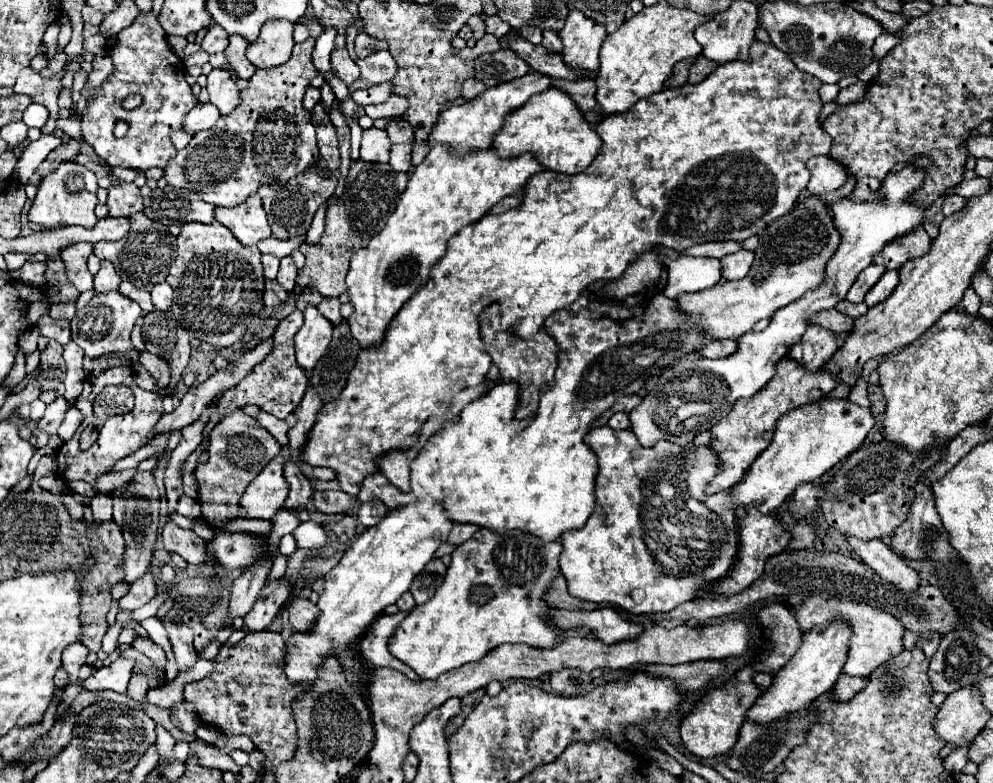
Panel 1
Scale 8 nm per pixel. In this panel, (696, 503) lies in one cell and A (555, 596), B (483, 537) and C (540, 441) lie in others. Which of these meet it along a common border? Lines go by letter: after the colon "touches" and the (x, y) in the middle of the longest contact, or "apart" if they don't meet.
A: touches (567, 589)
B: touches (559, 557)
C: touches (594, 486)

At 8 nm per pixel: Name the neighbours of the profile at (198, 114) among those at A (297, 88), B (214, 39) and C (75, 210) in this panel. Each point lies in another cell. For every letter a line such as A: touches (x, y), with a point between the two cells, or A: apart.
A: touches (208, 128)
B: apart
C: apart

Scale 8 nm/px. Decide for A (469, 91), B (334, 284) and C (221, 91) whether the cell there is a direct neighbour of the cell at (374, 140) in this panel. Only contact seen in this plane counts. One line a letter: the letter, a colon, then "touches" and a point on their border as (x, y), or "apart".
A: apart
B: touches (373, 162)
C: apart

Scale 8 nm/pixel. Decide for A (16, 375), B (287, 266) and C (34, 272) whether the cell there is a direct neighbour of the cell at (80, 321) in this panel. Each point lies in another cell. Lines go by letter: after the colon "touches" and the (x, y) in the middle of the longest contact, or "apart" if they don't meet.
A: apart
B: apart
C: apart

